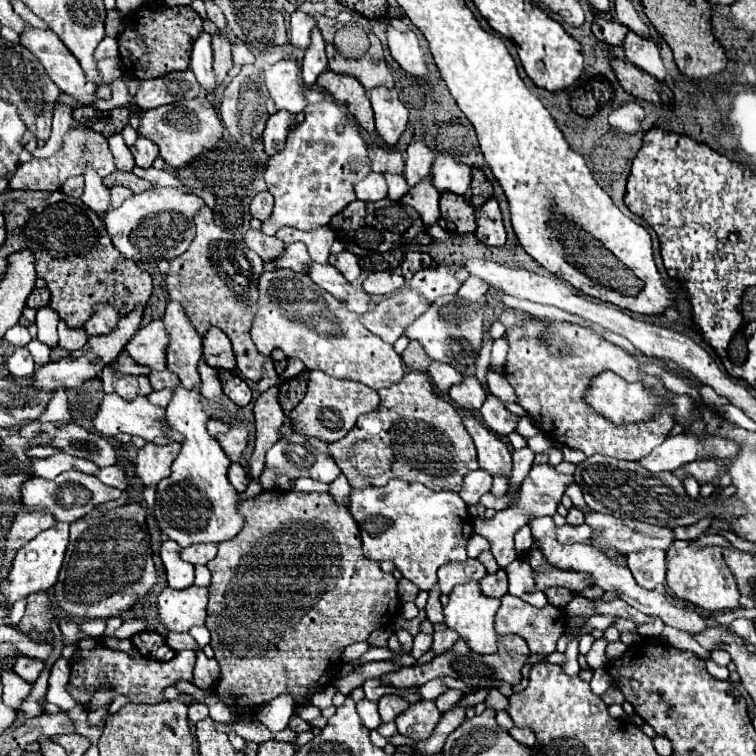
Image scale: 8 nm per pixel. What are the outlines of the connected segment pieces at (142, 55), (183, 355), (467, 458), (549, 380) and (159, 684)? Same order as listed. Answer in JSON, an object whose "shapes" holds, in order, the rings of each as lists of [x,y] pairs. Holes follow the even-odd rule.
{"shapes":[[[[156,1],[144,3],[136,11],[136,21],[130,19],[126,29],[118,37],[120,45],[120,61],[122,69],[128,77],[136,79],[156,79],[172,71],[186,71],[190,65],[190,47],[194,45],[194,39],[198,39],[198,33],[202,33],[202,19],[192,7],[168,7],[168,5],[158,5]]],[[[168,303],[164,315],[166,329],[170,333],[170,347],[166,353],[168,369],[180,377],[182,387],[200,389],[200,375],[196,365],[202,357],[202,339],[186,319],[180,303]]],[[[408,371],[400,383],[392,387],[380,389],[380,407],[372,413],[362,415],[354,429],[336,443],[330,443],[330,455],[336,459],[338,467],[346,475],[348,483],[354,489],[362,489],[368,485],[384,485],[390,479],[402,481],[418,481],[434,491],[460,491],[462,481],[468,471],[478,469],[478,457],[472,437],[462,425],[462,415],[458,409],[438,395],[438,389],[430,381],[430,377],[422,371]],[[368,439],[380,447],[390,447],[390,467],[393,451],[396,453],[394,465],[388,473],[380,477],[364,477],[358,473],[352,457],[348,457],[352,443]]],[[[532,317],[506,331],[504,337],[510,347],[504,365],[504,377],[512,385],[518,405],[524,407],[528,417],[548,439],[572,449],[580,449],[588,457],[600,453],[614,459],[636,461],[658,447],[674,427],[674,415],[670,415],[670,411],[658,411],[658,415],[646,423],[626,423],[622,427],[614,427],[604,415],[598,415],[598,411],[584,401],[590,379],[602,371],[612,371],[626,381],[646,383],[654,395],[670,395],[662,379],[642,373],[636,357],[606,341],[598,333],[574,323]]],[[[98,645],[96,649],[82,651],[78,649],[70,661],[72,665],[72,675],[66,685],[68,693],[72,699],[90,711],[100,709],[104,705],[110,705],[116,695],[128,697],[132,703],[160,703],[164,701],[164,689],[170,685],[176,685],[178,681],[188,681],[192,683],[192,671],[196,663],[196,653],[194,651],[178,651],[174,659],[170,661],[154,661],[142,657],[136,653],[124,653],[124,651],[114,651],[104,645]]]]}

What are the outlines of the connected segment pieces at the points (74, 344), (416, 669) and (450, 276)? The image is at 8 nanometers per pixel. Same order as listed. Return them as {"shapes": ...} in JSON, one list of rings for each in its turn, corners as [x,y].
{"shapes":[[[[60,319],[58,323],[58,335],[60,335],[60,347],[66,349],[66,351],[74,351],[74,349],[80,349],[86,345],[88,341],[88,333],[78,327],[78,329],[72,329],[66,325],[66,321]]],[[[504,635],[504,637],[500,637],[498,647],[500,647],[500,651],[494,653],[494,655],[478,655],[478,653],[470,651],[470,647],[466,647],[466,641],[460,637],[454,643],[454,647],[450,651],[446,651],[446,655],[436,655],[432,661],[428,661],[424,665],[402,667],[394,673],[386,673],[386,675],[382,675],[382,681],[390,683],[396,689],[406,689],[406,687],[412,687],[412,685],[424,685],[426,681],[436,679],[436,677],[454,677],[454,679],[462,679],[470,685],[478,685],[480,681],[486,681],[486,679],[502,679],[510,685],[520,683],[520,679],[522,679],[520,669],[530,655],[530,649],[528,649],[526,641],[518,635]]],[[[438,265],[438,267],[418,271],[408,281],[408,285],[420,291],[420,295],[432,303],[442,295],[456,295],[462,283],[456,279],[452,265]]]]}

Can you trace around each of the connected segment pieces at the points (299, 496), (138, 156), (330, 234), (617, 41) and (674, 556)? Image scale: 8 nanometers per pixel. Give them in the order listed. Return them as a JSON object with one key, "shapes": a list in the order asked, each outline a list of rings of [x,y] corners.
{"shapes":[[[[270,489],[254,499],[242,501],[238,511],[246,517],[246,525],[242,527],[242,531],[234,539],[218,543],[218,555],[214,561],[208,563],[208,569],[212,573],[212,583],[208,587],[210,599],[208,599],[206,627],[210,629],[210,635],[212,635],[210,645],[216,653],[216,661],[220,663],[220,669],[222,669],[214,693],[222,703],[236,707],[236,713],[254,711],[262,703],[272,701],[274,697],[284,695],[284,693],[290,693],[296,699],[296,703],[302,705],[312,697],[312,693],[322,689],[326,683],[330,683],[332,677],[338,675],[338,671],[342,667],[340,655],[342,655],[346,645],[352,645],[356,641],[366,641],[374,629],[382,627],[382,617],[386,613],[392,613],[395,618],[400,614],[401,602],[398,593],[396,593],[396,579],[394,579],[394,575],[384,573],[380,569],[378,561],[366,559],[366,555],[362,551],[358,523],[350,515],[350,509],[346,505],[338,505],[330,493],[302,493],[302,491]]],[[[140,135],[138,141],[130,147],[130,151],[132,151],[134,159],[136,159],[136,165],[138,165],[138,167],[144,167],[144,169],[152,167],[154,159],[158,157],[158,147],[156,147],[150,139],[146,139],[146,137],[142,137],[142,135]]],[[[326,225],[326,227],[318,227],[314,231],[298,231],[298,229],[290,229],[290,227],[282,227],[276,233],[278,239],[282,239],[284,243],[292,243],[292,241],[302,241],[308,247],[308,253],[312,257],[312,261],[316,263],[326,263],[328,255],[330,255],[330,247],[336,241],[336,231]]],[[[594,11],[594,23],[592,23],[592,31],[594,35],[600,39],[600,41],[606,41],[610,45],[622,45],[626,33],[628,33],[628,27],[618,23],[618,21],[612,21],[612,19],[606,19],[602,13]]],[[[670,547],[666,551],[666,583],[672,589],[672,593],[684,601],[690,601],[696,607],[702,607],[710,613],[718,611],[732,611],[738,609],[740,603],[740,591],[738,585],[734,583],[734,575],[728,569],[724,557],[722,557],[722,547],[686,547],[686,549],[676,549]]]]}

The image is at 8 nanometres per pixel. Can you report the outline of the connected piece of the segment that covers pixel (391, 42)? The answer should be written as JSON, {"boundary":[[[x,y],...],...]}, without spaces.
{"boundary":[[[388,19],[386,37],[388,37],[388,47],[394,61],[410,75],[426,79],[428,69],[414,31],[402,19]]]}

